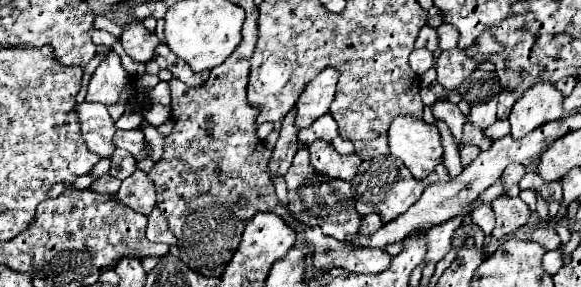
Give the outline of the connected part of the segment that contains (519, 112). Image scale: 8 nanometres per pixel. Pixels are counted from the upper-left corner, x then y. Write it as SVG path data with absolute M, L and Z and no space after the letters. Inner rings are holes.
M537 82L513 104L511 138L523 138L537 126L559 118L563 118L563 96L553 84Z

